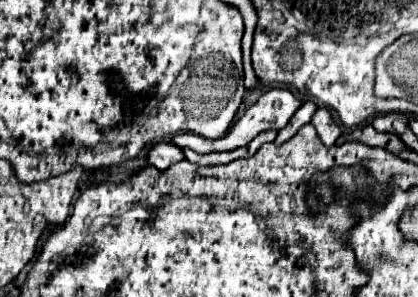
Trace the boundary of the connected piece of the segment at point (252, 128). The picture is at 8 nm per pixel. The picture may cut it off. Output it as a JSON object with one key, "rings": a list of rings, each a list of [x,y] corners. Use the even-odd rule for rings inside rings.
{"rings":[[[274,88],[274,90],[264,92],[264,94],[258,98],[258,102],[252,104],[252,106],[244,112],[244,116],[228,130],[226,136],[222,136],[222,138],[218,138],[218,140],[206,140],[206,138],[202,138],[202,136],[194,136],[192,132],[184,132],[184,134],[176,134],[176,136],[172,138],[172,142],[178,144],[180,148],[192,148],[192,150],[196,150],[196,152],[200,152],[200,154],[234,150],[234,148],[246,146],[256,134],[260,134],[260,132],[264,132],[264,130],[270,130],[270,128],[280,130],[280,128],[284,128],[284,126],[288,124],[288,120],[292,118],[292,114],[300,108],[300,104],[302,104],[302,100],[298,100],[290,90],[286,90],[286,88]]]}

